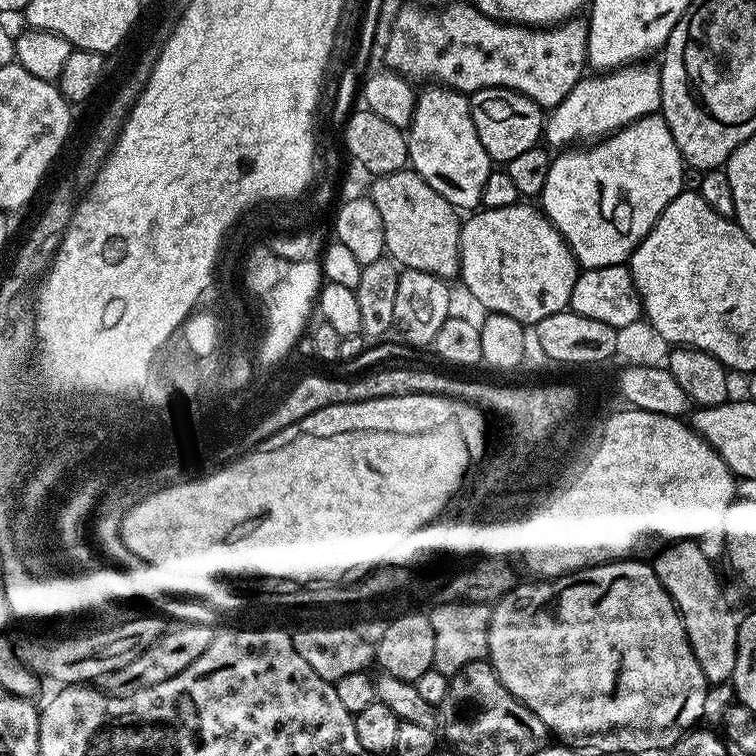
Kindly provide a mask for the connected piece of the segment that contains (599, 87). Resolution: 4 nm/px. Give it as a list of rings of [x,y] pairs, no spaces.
[[[637,62],[603,74],[588,74],[556,108],[547,113],[543,139],[549,140],[547,143],[556,150],[602,140],[619,128],[638,122],[638,118],[657,115],[661,102],[660,69],[655,63]]]

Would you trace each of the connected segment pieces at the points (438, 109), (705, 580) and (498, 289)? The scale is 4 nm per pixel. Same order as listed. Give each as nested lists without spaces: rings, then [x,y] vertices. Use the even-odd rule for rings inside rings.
[[[437,83],[425,88],[428,89],[417,95],[412,126],[406,132],[411,171],[438,190],[438,194],[442,194],[453,208],[479,209],[482,186],[486,186],[486,178],[494,171],[494,162],[478,138],[478,130],[474,130],[468,96]]]
[[[674,540],[663,545],[656,560],[651,561],[658,582],[670,594],[690,642],[690,650],[702,668],[709,685],[727,685],[734,674],[734,658],[738,658],[738,616],[732,613],[712,564],[704,553],[703,543],[696,540]]]
[[[517,202],[514,206],[473,211],[460,229],[460,275],[464,288],[489,313],[497,312],[514,318],[519,324],[537,324],[550,314],[565,311],[571,305],[578,265],[564,235],[548,221],[535,203]]]

